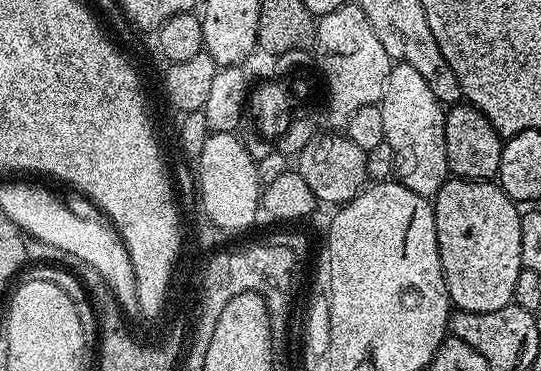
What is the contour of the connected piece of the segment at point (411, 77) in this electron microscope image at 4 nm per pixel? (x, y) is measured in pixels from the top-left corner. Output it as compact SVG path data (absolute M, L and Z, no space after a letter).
M400 63L394 64L387 75L387 87L383 91L381 100L379 102L381 110L383 111L383 131L385 132L385 144L391 147L393 152L393 172L395 179L403 187L407 187L411 191L415 191L415 195L420 197L428 197L430 199L436 198L437 192L443 188L445 182L450 180L451 174L449 172L449 164L447 163L447 139L445 138L445 114L446 110L443 108L441 101L435 99L435 91L431 91L431 87L427 87L427 82L423 79L423 75L419 75L419 71L415 71L415 67L410 65L403 65Z

